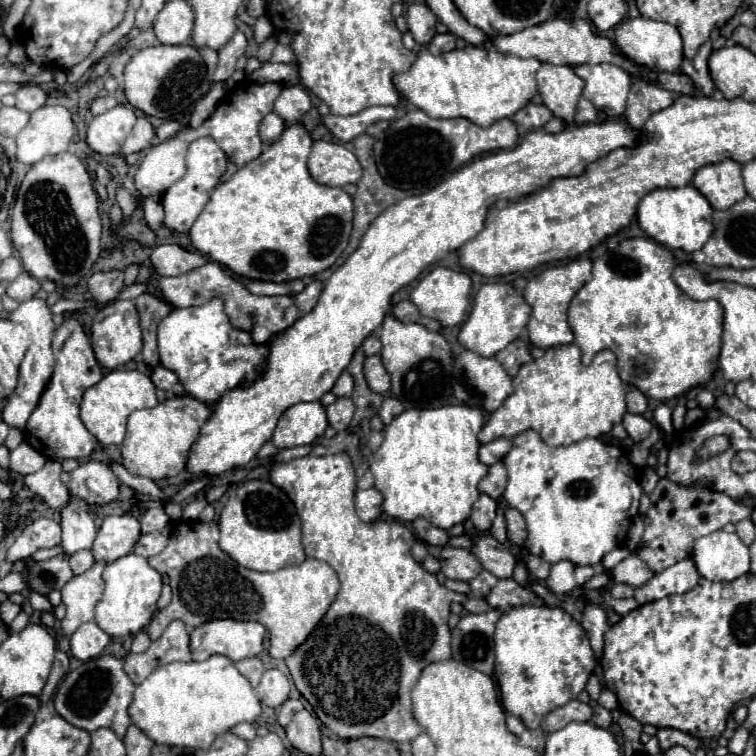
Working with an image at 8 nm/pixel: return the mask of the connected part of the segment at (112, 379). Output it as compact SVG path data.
M115 369L115 371L109 371L107 375L103 375L103 379L97 385L89 387L83 393L81 421L87 427L87 431L93 433L99 439L99 443L103 443L103 445L121 445L123 437L125 437L127 417L135 409L147 409L147 407L155 407L155 405L157 405L155 385L149 379L149 375L145 375L141 371Z

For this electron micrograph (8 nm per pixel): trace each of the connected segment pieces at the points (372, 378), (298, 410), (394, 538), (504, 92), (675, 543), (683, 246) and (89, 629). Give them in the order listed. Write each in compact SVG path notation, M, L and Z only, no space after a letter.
M379 355L365 359L365 379L369 383L369 389L375 393L387 393L391 389L389 373L385 371Z
M319 401L297 403L281 415L271 443L279 449L311 445L323 435L327 425L329 423L327 423L325 407Z
M347 453L323 457L307 455L287 463L273 461L269 481L281 487L291 501L295 497L295 511L303 523L305 555L329 563L341 581L335 601L309 639L285 659L295 687L309 701L319 721L341 739L379 737L393 743L413 741L421 733L421 727L411 715L411 689L423 667L433 661L451 659L451 631L447 627L451 615L449 605L453 601L465 601L467 597L439 585L433 573L427 573L415 563L411 557L415 533L403 523L379 519L373 525L365 525L357 517L353 501L357 479Z
M467 45L441 55L433 55L423 47L417 51L411 69L393 77L393 85L411 105L429 117L465 117L479 127L489 127L499 119L515 115L537 95L535 73L539 67L537 59L521 59L489 47Z
M659 479L651 493L651 507L647 511L645 535L639 545L639 557L649 565L653 573L661 573L673 563L691 557L693 541L723 529L727 523L739 523L751 515L751 507L733 501L725 493L711 491L709 487L681 487L667 479Z
M685 185L677 189L655 189L641 199L637 209L639 227L651 239L655 239L657 243L669 249L681 249L685 253L699 251L707 243L707 239L713 233L711 215L713 215L713 207L693 185Z
M83 623L69 639L71 655L81 661L89 661L93 657L99 657L111 637L97 625L97 623Z

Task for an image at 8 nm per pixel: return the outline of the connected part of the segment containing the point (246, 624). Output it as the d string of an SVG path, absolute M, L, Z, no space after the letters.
M215 619L199 625L191 633L193 661L205 661L219 653L231 661L257 657L263 649L265 627L253 621Z

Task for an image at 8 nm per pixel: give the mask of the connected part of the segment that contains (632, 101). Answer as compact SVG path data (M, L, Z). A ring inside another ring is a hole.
M637 79L629 93L629 99L627 99L627 109L625 109L625 117L627 117L627 123L633 127L633 129L643 129L645 121L669 107L679 95L675 91L667 91L663 87L657 87L653 83L647 83L643 79Z

